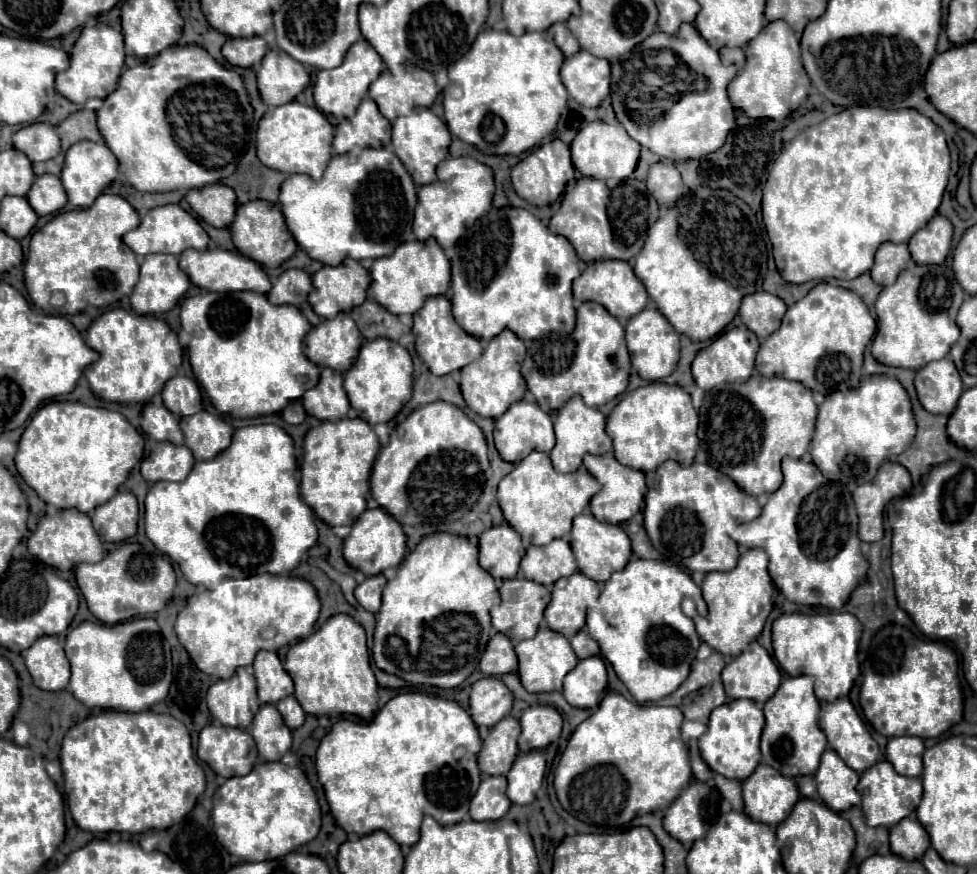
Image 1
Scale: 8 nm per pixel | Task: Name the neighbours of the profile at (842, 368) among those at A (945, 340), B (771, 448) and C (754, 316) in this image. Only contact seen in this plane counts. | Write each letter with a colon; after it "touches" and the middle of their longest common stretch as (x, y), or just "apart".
A: touches (875, 331)
B: touches (788, 379)
C: touches (779, 326)

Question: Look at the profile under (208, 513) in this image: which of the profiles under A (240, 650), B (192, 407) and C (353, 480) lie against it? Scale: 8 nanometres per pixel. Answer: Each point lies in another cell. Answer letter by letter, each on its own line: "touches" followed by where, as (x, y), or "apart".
A: touches (254, 574)
B: apart
C: touches (299, 491)

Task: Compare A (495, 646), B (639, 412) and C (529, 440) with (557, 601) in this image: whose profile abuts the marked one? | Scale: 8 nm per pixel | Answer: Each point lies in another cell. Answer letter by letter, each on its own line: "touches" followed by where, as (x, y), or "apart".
A: apart
B: apart
C: apart

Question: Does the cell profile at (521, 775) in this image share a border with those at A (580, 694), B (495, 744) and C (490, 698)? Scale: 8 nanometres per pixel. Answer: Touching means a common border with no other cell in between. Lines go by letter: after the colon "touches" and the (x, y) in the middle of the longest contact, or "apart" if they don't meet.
A: apart
B: touches (512, 764)
C: apart

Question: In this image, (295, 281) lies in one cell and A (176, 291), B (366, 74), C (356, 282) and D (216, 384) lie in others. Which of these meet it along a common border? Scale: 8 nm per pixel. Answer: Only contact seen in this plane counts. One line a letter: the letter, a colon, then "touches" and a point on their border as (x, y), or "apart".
A: apart
B: apart
C: touches (312, 288)
D: touches (280, 304)

